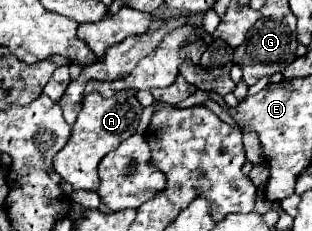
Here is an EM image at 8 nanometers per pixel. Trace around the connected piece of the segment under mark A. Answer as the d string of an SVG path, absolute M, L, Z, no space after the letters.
M97 92L87 94L83 98L83 108L77 116L77 122L73 124L69 142L53 158L55 172L63 176L63 180L67 180L75 190L97 190L99 186L97 166L101 158L137 132L141 112L143 112L143 106L137 102L135 96L117 94L111 98L103 98Z

